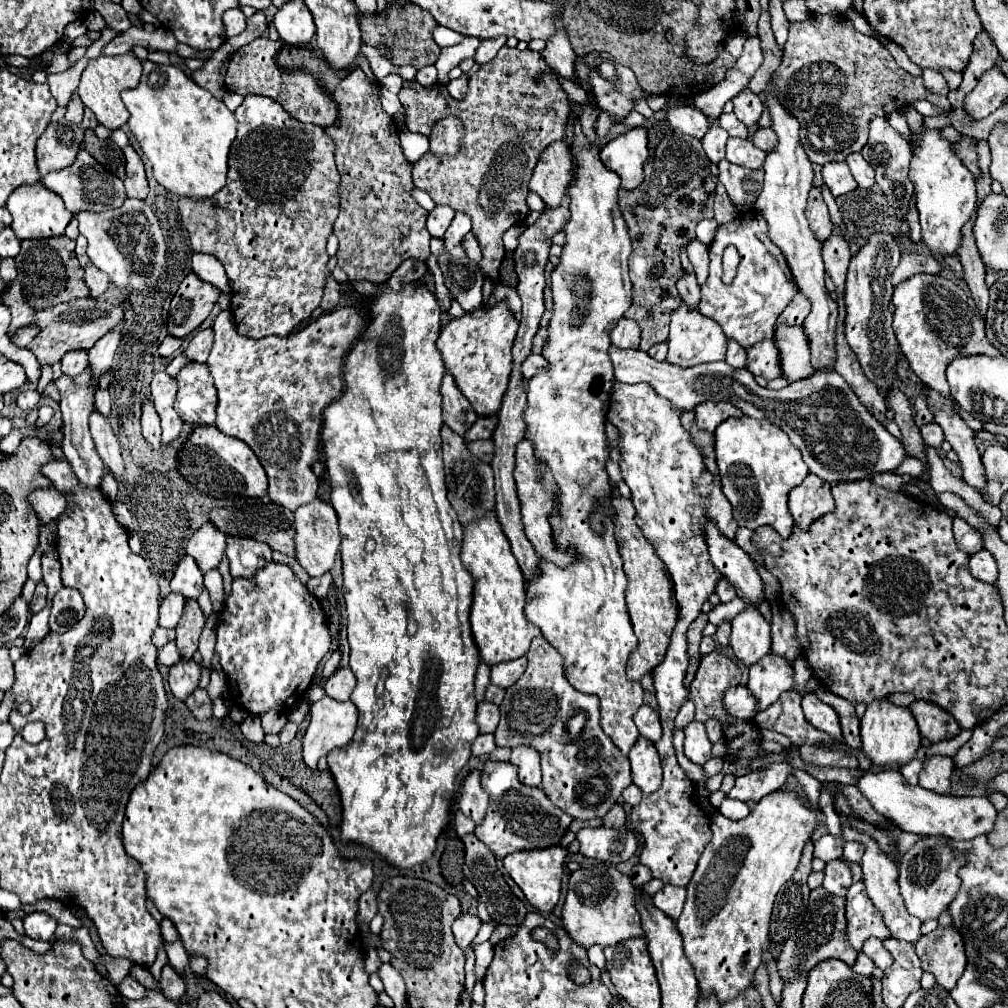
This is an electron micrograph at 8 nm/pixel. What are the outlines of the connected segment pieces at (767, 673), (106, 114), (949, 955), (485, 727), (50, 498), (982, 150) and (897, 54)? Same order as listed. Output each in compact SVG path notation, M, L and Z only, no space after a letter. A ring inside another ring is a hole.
M773 653L765 655L761 663L749 667L747 687L757 697L761 711L775 703L781 693L795 689L793 675L793 663L785 663L785 659L775 659Z
M133 53L115 55L115 57L105 57L103 55L103 57L97 57L97 59L89 61L87 69L81 75L77 91L79 91L79 97L81 97L83 105L89 107L95 113L97 121L103 127L119 129L129 119L129 111L125 109L125 105L121 101L121 91L137 87L139 79L141 79L141 61Z
M937 927L929 935L923 935L915 943L923 969L937 977L937 983L945 989L953 989L963 975L967 957L961 933L953 927Z
M483 701L477 707L477 725L481 733L495 733L499 723L499 707L495 703Z
M35 489L29 493L29 503L37 511L41 523L49 523L65 511L67 501L55 489Z
M980 140L976 148L979 168L989 168L991 164L991 153L987 140Z
M889 41L886 45L887 50L891 53L896 63L903 69L905 69L908 73L915 77L922 76L921 68L913 63L909 57L905 54L903 49L899 47L896 43Z

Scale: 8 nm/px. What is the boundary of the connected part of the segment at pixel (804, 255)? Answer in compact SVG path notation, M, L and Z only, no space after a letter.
M767 87L767 107L773 119L773 131L779 137L777 149L765 159L765 185L761 195L757 197L757 211L765 217L769 225L769 239L781 249L785 259L789 261L789 269L799 291L811 301L811 311L803 321L803 331L809 339L811 363L815 371L833 369L837 353L835 353L835 327L837 327L837 303L831 299L825 287L825 267L821 259L821 241L813 235L809 221L805 217L807 193L813 187L813 169L799 141L799 123L791 117L783 105L777 101L777 95L771 87Z

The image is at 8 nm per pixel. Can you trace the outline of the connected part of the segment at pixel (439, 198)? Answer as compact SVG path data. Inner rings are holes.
M503 47L495 59L485 63L477 73L469 77L469 91L465 93L465 99L453 99L447 93L447 87L441 83L435 83L431 87L419 87L415 81L405 81L399 101L405 107L405 127L411 133L421 133L427 137L427 131L433 129L435 121L445 119L445 115L455 115L463 121L465 133L463 133L463 145L461 151L455 157L443 157L443 155L423 155L415 165L413 165L413 183L415 187L423 189L429 193L429 197L437 205L449 205L455 211L461 211L471 217L473 223L473 235L477 237L481 249L483 249L483 259L479 263L481 271L493 281L499 283L499 265L505 255L503 247L503 233L521 221L525 221L529 207L525 203L525 197L529 193L529 179L533 175L533 169L537 165L537 159L541 151L565 137L565 125L571 115L571 105L561 89L559 81L553 79L553 75L543 75L541 81L537 79L541 71L545 71L545 61L537 51L525 49L509 49Z

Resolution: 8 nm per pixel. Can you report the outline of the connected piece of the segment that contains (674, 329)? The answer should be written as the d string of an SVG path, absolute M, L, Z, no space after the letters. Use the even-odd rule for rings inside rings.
M683 303L673 315L671 315L671 325L669 325L669 351L667 359L673 365L679 367L695 367L701 363L711 363L711 361L725 361L725 351L727 351L727 337L721 331L719 323L715 323L709 317L699 315L699 311L689 311L687 305Z

